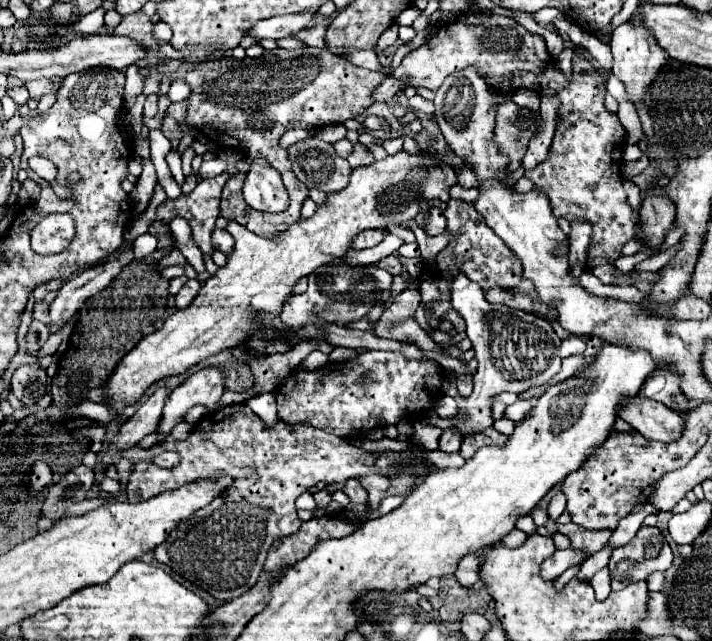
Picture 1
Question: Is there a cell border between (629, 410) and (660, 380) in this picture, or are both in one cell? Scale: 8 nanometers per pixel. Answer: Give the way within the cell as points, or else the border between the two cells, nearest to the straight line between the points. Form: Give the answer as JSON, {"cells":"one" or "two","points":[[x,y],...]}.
{"cells":"two","points":[[638,396],[641,399],[648,399],[662,403],[664,406],[669,407],[670,410],[676,411],[680,414],[684,414]]}

